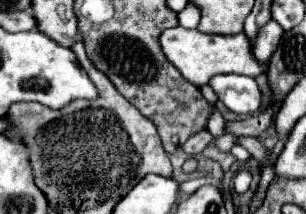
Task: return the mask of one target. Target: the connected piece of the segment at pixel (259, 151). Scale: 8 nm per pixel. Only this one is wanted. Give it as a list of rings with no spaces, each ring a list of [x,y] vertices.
[[[239,137],[239,139],[237,139],[237,145],[245,147],[245,149],[251,153],[251,157],[257,159],[257,163],[265,163],[265,161],[267,161],[265,157],[269,155],[269,151],[267,151],[255,137]]]

